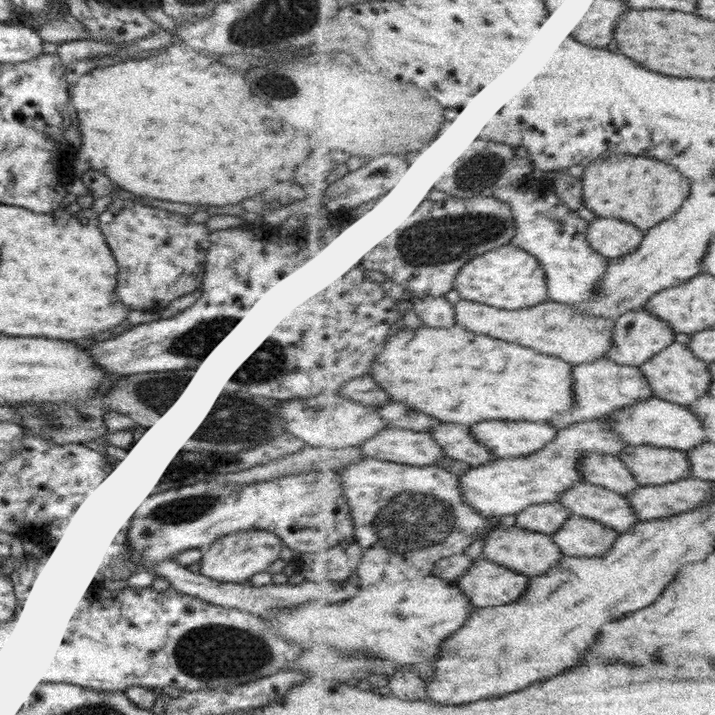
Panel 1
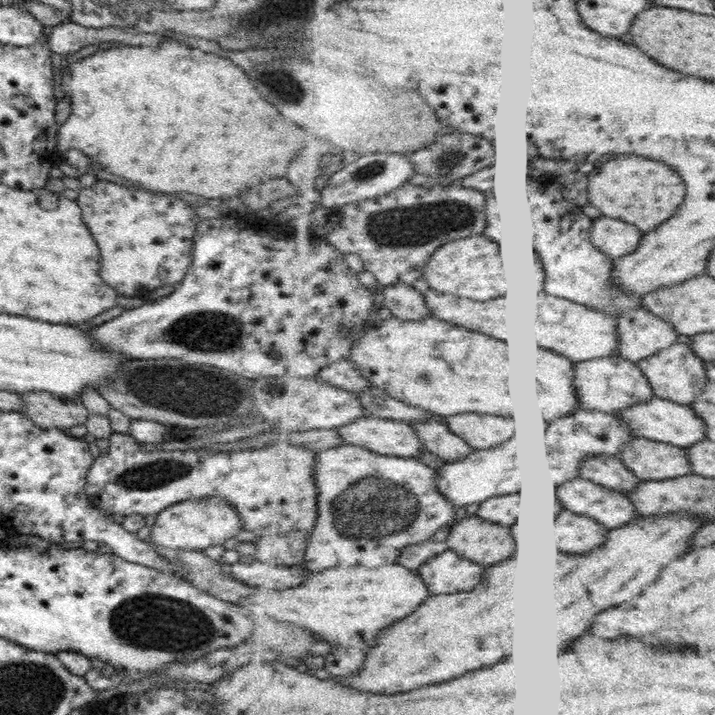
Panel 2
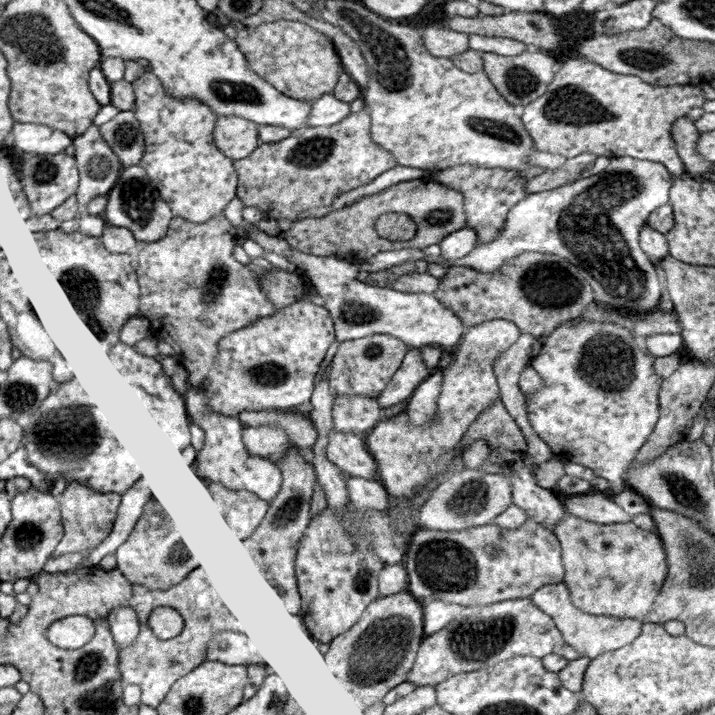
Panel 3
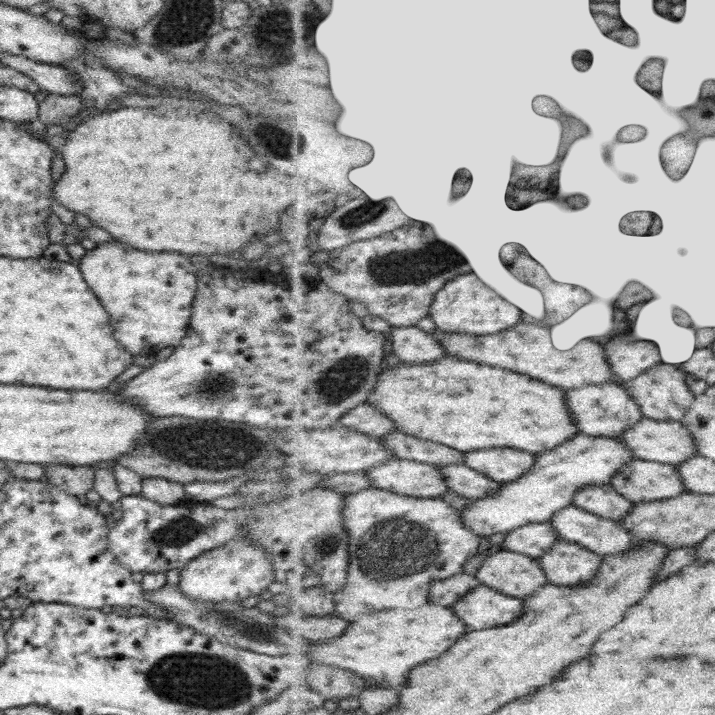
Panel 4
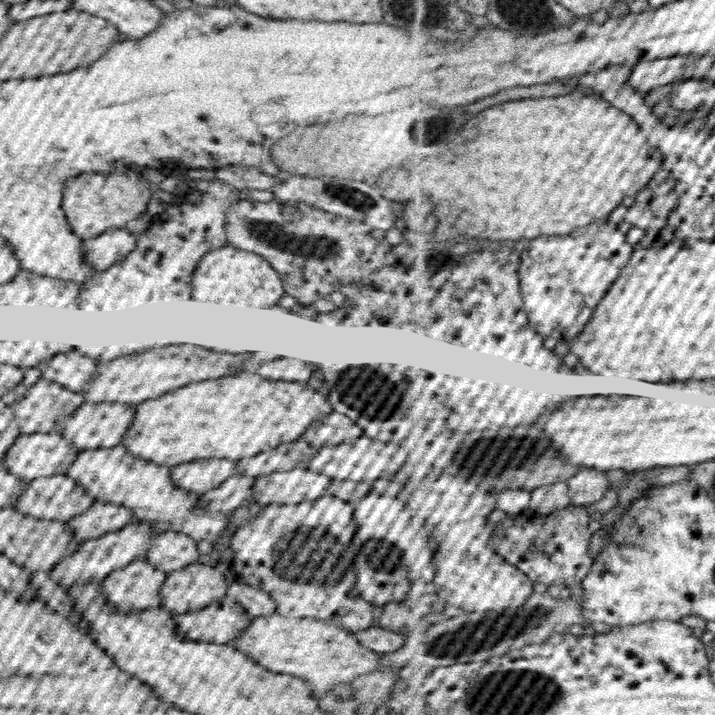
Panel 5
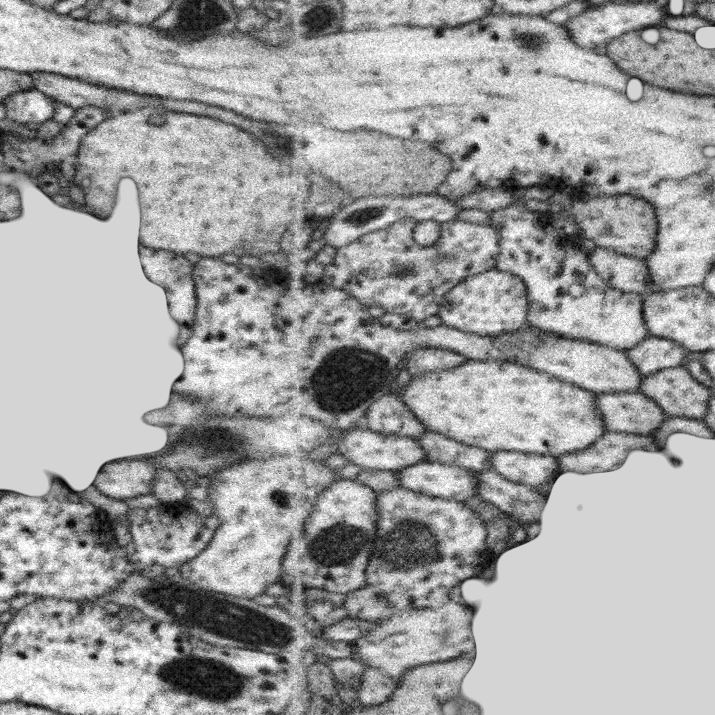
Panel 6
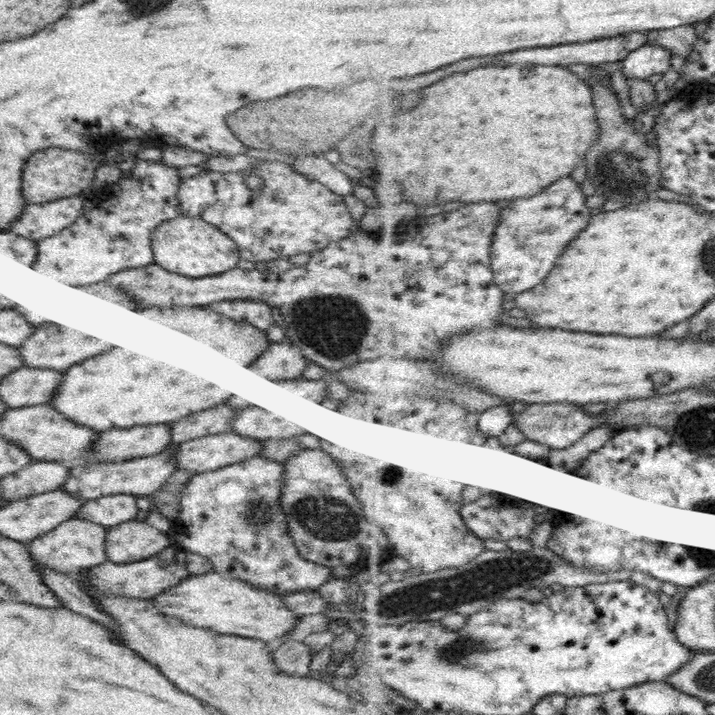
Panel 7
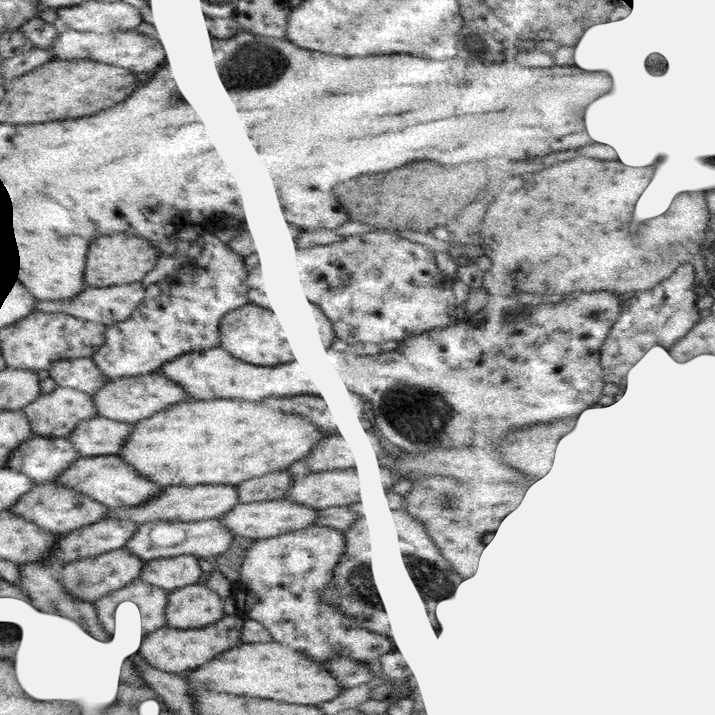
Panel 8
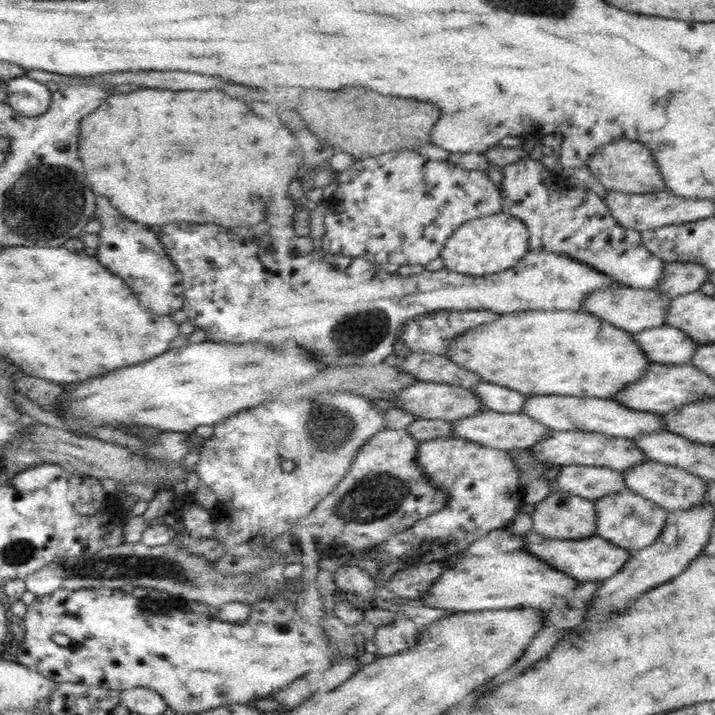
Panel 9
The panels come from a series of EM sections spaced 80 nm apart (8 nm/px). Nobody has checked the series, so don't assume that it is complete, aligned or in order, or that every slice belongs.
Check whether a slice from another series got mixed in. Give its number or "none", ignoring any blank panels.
3

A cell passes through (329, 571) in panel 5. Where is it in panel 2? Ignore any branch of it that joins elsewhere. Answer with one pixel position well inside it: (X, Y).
(374, 506)

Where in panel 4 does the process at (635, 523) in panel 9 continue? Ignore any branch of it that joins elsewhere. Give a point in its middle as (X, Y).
(567, 564)

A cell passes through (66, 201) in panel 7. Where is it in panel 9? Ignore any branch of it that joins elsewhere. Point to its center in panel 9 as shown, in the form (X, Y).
(661, 208)

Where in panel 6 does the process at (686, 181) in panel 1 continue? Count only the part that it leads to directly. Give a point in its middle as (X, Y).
(627, 223)

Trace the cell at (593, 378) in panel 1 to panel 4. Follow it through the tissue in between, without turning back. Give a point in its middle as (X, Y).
(607, 410)

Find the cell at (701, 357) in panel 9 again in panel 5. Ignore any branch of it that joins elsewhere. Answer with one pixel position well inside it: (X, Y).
(31, 457)

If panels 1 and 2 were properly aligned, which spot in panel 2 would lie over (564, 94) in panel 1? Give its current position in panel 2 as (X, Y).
(566, 87)

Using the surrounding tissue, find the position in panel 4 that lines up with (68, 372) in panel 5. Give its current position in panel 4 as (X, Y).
(645, 357)

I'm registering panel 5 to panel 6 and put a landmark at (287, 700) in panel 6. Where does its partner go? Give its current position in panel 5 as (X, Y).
(426, 711)

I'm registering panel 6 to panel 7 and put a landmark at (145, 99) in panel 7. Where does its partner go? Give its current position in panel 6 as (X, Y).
(537, 144)

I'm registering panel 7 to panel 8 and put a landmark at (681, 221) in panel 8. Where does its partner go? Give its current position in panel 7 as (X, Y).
(562, 128)

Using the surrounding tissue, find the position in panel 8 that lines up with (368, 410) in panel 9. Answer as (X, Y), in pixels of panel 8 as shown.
(402, 488)

